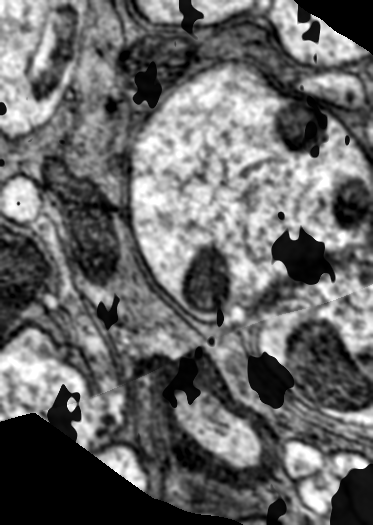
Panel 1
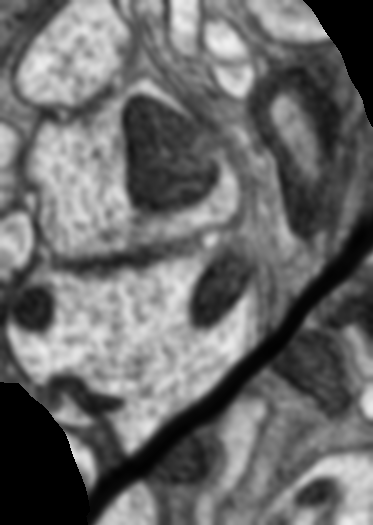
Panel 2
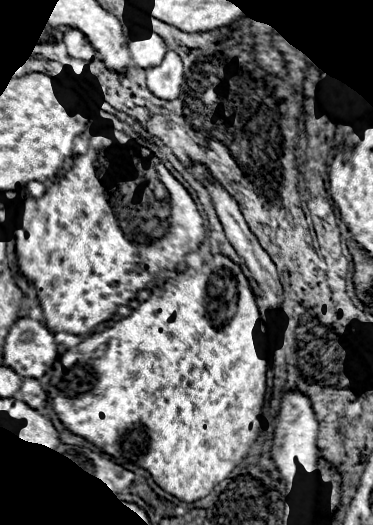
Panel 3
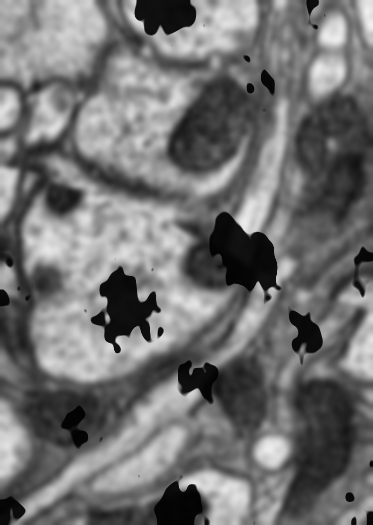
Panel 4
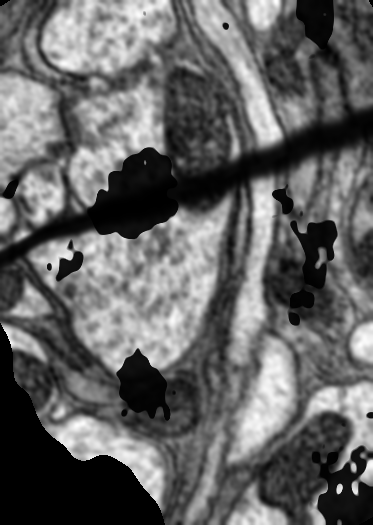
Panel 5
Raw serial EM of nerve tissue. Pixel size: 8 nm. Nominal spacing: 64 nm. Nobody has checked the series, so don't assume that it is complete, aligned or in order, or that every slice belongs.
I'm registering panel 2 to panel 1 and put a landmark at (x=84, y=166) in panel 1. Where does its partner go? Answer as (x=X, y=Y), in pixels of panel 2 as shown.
(x=294, y=400)

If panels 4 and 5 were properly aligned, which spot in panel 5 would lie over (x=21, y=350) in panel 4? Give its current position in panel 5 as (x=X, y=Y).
(x=89, y=366)

